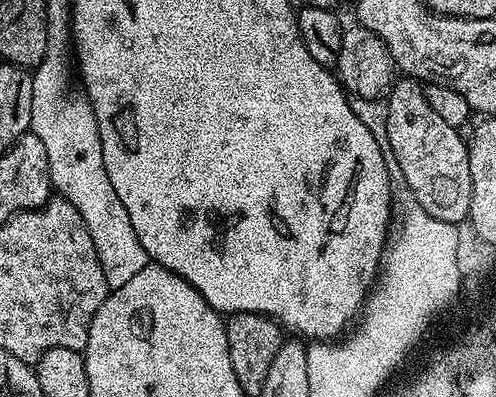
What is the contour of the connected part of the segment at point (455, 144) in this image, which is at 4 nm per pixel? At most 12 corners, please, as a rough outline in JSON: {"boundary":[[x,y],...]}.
{"boundary":[[395,79],[388,142],[416,202],[458,226],[472,202],[463,133]]}

